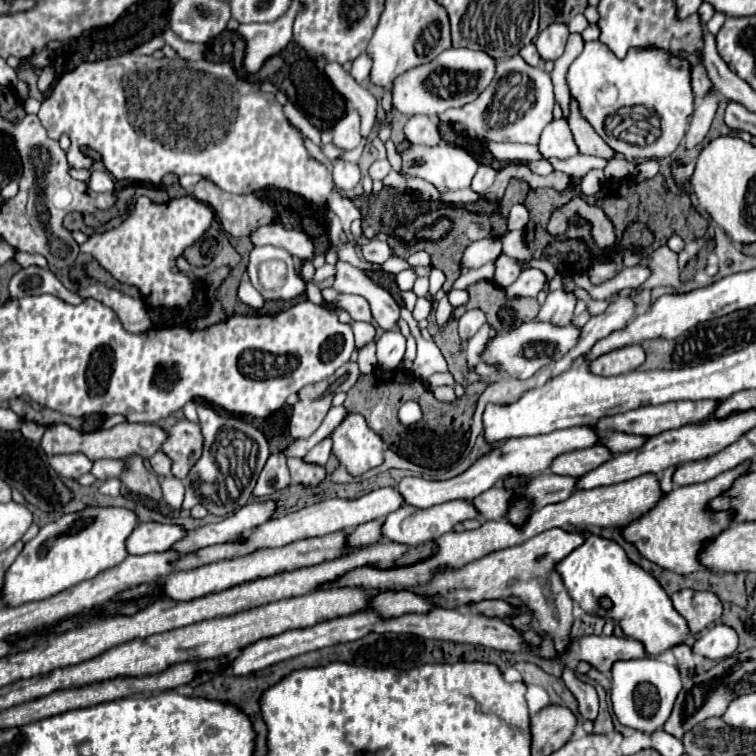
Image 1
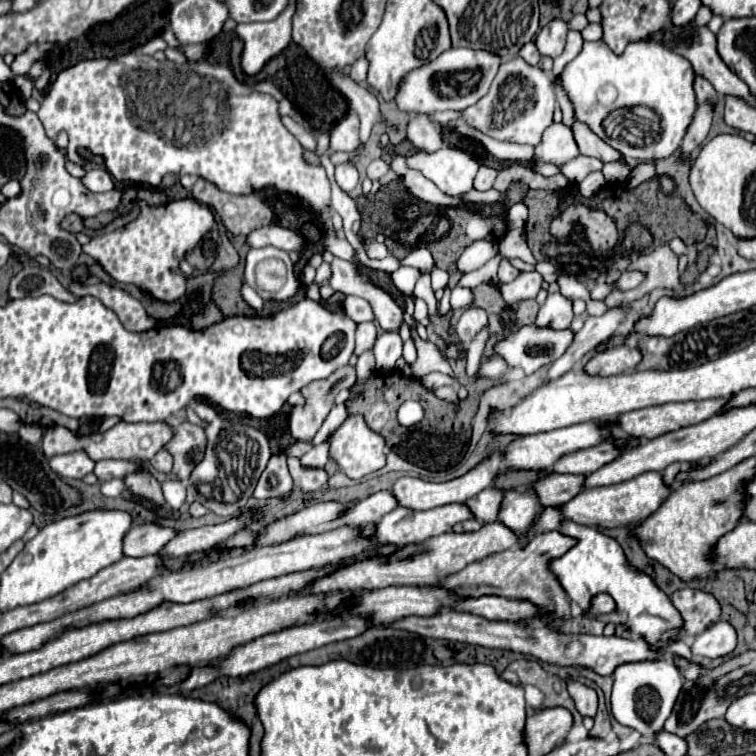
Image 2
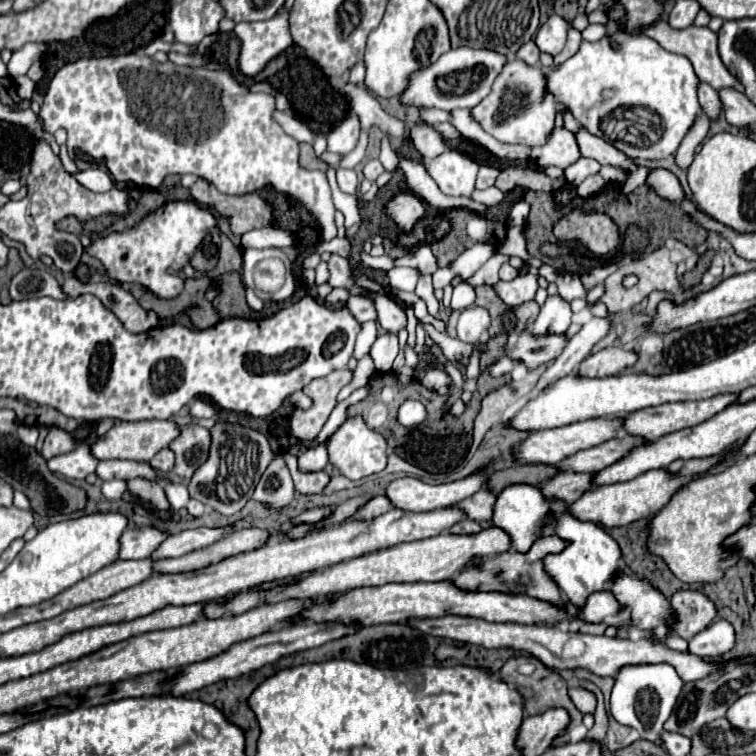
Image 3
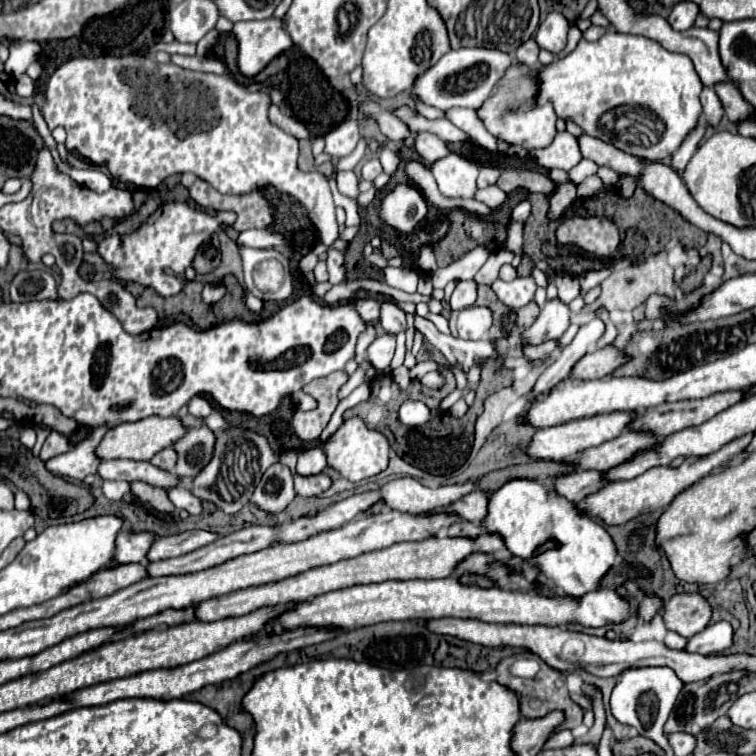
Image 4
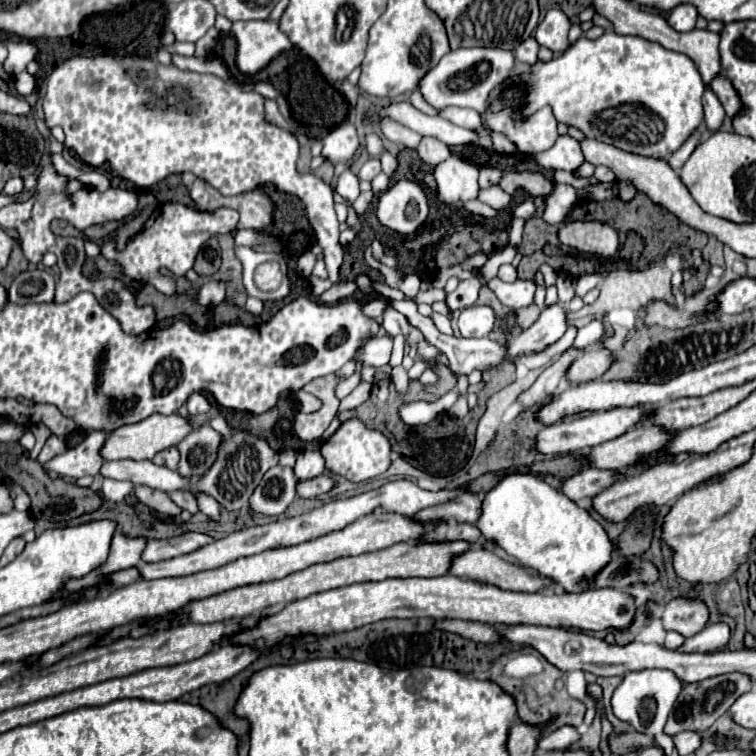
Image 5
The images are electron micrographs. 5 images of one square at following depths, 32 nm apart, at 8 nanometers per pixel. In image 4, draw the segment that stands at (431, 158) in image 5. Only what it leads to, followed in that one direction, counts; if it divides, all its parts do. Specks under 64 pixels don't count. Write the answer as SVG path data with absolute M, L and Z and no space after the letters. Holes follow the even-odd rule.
M416 132L416 144L414 144L414 148L428 162L438 160L440 156L446 156L450 152L448 146L436 134L432 134L432 132Z

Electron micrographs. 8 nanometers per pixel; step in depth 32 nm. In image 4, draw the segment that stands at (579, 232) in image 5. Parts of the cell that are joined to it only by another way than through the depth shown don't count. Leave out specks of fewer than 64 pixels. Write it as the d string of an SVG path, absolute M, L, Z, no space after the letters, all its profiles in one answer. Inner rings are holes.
M568 216L556 228L560 244L576 244L596 256L612 256L620 244L618 228L604 216Z

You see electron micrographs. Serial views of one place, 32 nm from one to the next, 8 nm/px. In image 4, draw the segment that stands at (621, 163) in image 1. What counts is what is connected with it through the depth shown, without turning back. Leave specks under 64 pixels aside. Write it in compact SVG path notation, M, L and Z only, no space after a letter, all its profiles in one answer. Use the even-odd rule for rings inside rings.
M600 166L596 174L604 180L606 186L616 186L616 184L620 184L620 180L622 180L622 174L618 174L616 170L612 170L612 168L608 168L608 166Z

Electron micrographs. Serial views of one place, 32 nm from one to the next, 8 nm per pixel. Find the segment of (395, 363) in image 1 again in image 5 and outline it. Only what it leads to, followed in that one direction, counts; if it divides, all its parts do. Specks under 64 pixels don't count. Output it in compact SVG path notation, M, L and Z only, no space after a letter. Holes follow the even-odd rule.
M374 336L360 354L354 356L354 360L360 358L360 362L364 366L374 366L374 368L382 368L390 362L390 354L392 354L392 336Z

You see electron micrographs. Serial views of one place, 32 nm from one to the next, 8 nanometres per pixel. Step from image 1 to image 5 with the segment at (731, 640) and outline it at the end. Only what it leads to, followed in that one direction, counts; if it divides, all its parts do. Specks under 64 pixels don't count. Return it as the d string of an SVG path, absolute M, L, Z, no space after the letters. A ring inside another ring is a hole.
M718 622L718 624L706 626L696 636L686 638L680 652L702 652L702 654L720 652L728 646L728 642L730 642L730 626L724 622Z

